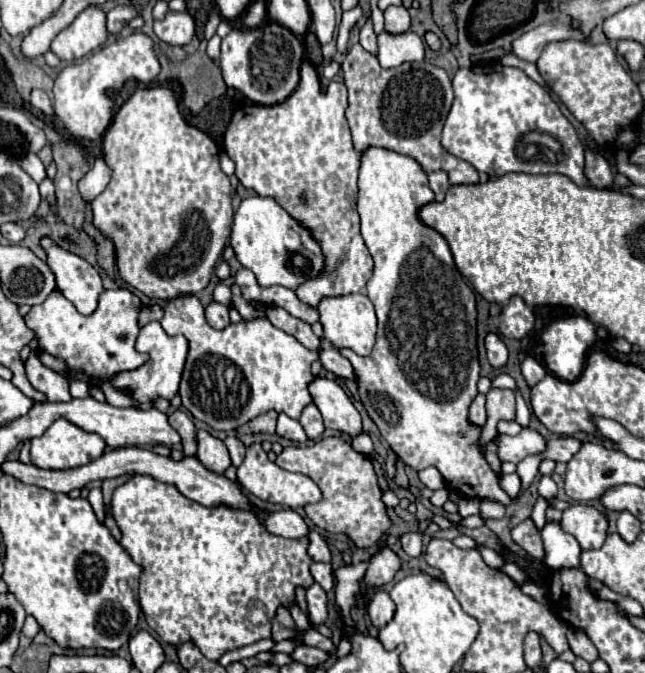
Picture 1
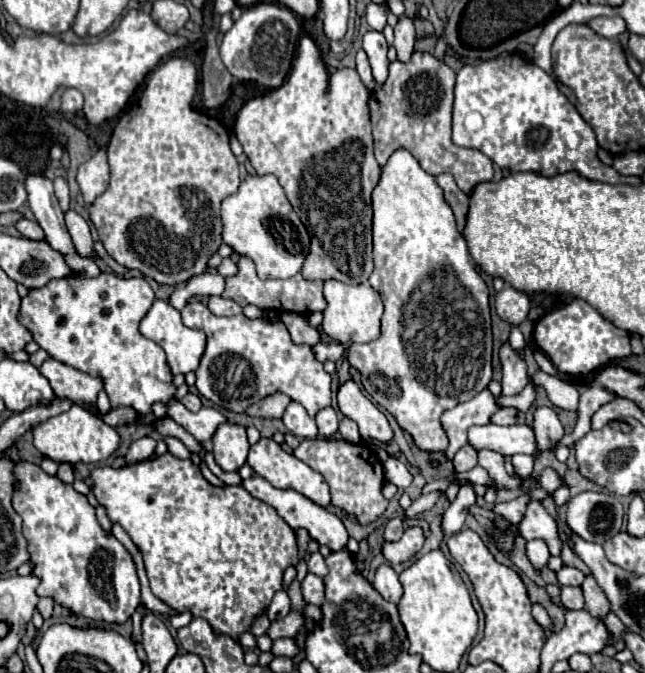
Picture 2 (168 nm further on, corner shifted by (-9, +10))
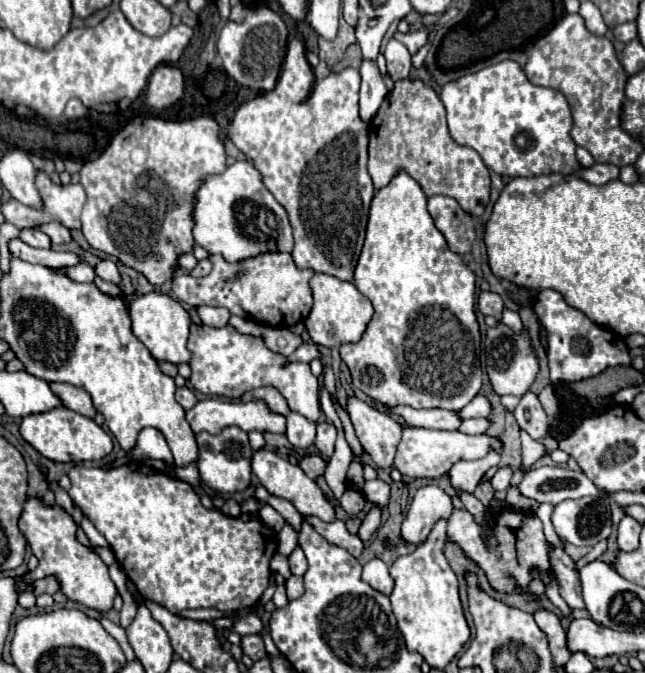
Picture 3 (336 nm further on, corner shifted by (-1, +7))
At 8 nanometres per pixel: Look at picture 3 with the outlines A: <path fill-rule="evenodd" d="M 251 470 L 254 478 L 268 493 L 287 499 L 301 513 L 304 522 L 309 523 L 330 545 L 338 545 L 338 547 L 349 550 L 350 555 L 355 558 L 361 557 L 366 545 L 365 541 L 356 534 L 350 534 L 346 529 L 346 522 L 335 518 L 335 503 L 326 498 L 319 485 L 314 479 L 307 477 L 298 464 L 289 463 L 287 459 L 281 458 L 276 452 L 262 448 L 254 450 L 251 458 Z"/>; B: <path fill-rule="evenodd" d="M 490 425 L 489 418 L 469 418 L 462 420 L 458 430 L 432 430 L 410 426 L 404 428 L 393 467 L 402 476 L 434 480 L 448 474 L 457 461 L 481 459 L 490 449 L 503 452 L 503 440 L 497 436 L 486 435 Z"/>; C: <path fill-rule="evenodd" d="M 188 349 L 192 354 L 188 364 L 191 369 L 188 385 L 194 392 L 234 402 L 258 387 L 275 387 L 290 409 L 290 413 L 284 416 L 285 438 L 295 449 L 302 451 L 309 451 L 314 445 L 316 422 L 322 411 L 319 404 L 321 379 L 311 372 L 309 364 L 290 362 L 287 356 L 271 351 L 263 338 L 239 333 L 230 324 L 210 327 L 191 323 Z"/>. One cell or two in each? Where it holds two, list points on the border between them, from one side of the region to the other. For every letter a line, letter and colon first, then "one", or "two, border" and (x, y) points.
A: two, border (303, 516), (313, 515), (326, 521), (332, 521), (336, 518)
B: two, border (457, 430), (469, 434), (485, 433)
C: two, border (290, 412), (299, 412), (315, 423)

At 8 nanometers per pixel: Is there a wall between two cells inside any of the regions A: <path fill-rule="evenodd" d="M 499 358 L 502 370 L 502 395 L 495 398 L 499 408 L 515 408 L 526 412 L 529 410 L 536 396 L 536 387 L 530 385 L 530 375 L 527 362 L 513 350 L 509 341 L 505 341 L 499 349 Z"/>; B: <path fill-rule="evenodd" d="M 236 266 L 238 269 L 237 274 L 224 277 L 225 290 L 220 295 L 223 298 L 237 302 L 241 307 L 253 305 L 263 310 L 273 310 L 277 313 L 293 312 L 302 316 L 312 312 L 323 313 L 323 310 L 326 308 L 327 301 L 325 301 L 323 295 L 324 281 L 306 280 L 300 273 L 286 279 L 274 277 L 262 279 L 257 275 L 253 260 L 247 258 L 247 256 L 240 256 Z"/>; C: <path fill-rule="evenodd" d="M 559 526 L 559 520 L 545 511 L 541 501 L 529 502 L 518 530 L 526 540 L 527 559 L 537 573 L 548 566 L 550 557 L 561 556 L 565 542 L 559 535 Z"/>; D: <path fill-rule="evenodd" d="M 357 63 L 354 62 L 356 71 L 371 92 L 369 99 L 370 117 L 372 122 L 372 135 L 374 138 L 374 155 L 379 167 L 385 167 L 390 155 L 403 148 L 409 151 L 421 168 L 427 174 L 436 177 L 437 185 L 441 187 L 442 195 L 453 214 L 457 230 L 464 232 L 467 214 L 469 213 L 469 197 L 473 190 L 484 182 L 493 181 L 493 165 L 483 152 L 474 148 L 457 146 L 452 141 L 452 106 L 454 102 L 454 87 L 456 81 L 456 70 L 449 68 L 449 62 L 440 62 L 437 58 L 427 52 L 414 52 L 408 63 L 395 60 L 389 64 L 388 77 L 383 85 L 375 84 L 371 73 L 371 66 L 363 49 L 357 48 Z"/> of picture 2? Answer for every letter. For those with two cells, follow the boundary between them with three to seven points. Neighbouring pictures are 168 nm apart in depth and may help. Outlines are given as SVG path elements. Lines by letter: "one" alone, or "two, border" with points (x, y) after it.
A: two, border (529, 385), (518, 393), (502, 395)
B: one
C: two, border (526, 541), (535, 538), (540, 539), (546, 545), (551, 556)
D: two, border (435, 176), (441, 173), (448, 173), (456, 185), (468, 197)

